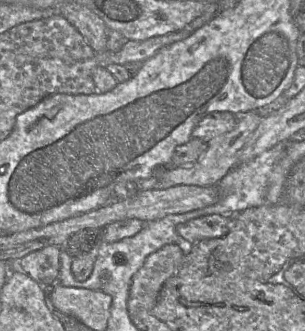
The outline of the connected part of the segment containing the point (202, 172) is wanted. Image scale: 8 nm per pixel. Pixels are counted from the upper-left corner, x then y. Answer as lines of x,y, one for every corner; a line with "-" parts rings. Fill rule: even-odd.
280,97
269,106
256,111
249,111
237,117
235,127
224,135
215,138
208,143
204,155
195,163
170,169
156,180
156,188
167,189
174,186
215,186
237,164
237,155
243,148
252,133
259,127
264,117
281,108
289,99

